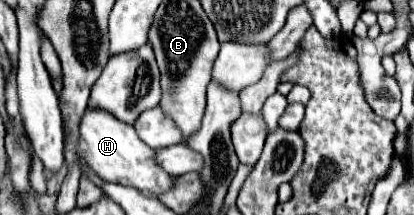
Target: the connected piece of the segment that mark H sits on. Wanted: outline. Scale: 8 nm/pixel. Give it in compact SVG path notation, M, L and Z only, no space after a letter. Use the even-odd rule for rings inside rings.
M95 108L85 110L79 122L79 142L77 142L75 152L79 160L85 162L105 182L133 186L139 192L153 194L153 196L159 196L165 190L169 190L169 186L173 186L173 176L165 174L153 162L155 150L149 148L145 142L141 142L141 138L137 136L131 124L117 120L107 110L95 110Z

